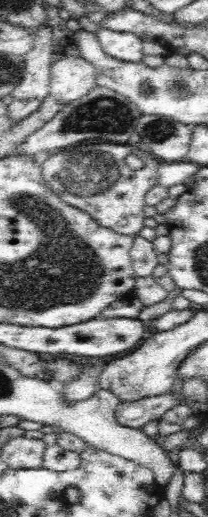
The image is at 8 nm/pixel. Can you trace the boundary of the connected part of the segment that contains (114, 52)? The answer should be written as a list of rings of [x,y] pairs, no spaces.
[[[103,27],[96,34],[104,53],[122,61],[141,61],[143,50],[140,37],[130,32],[115,32]]]

